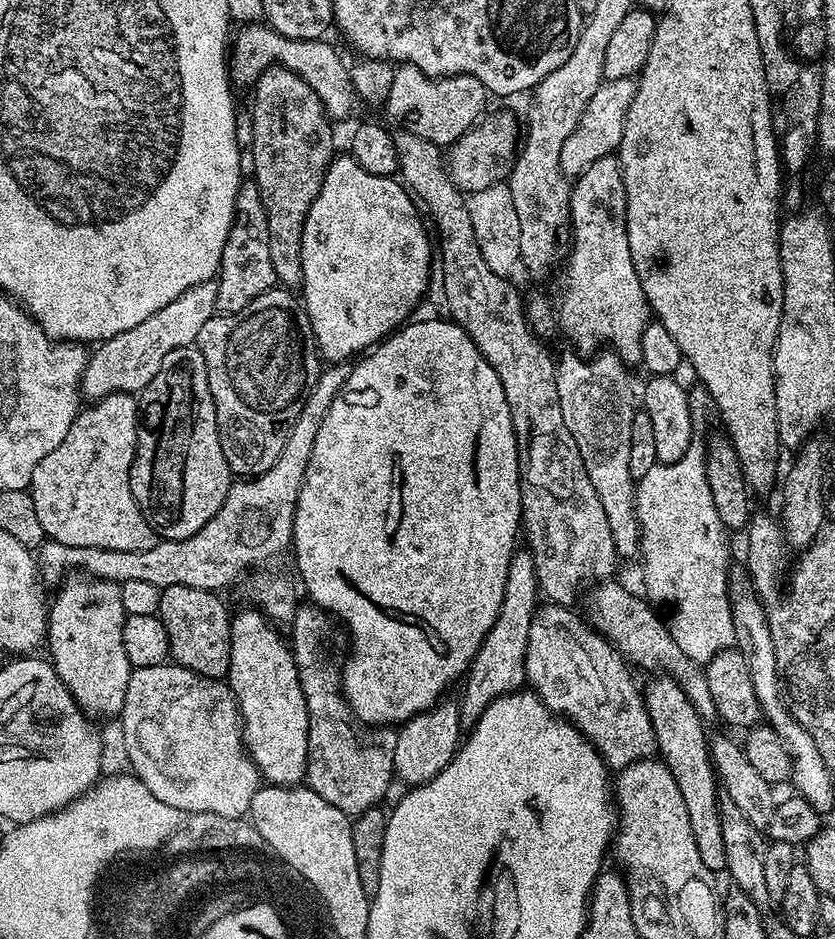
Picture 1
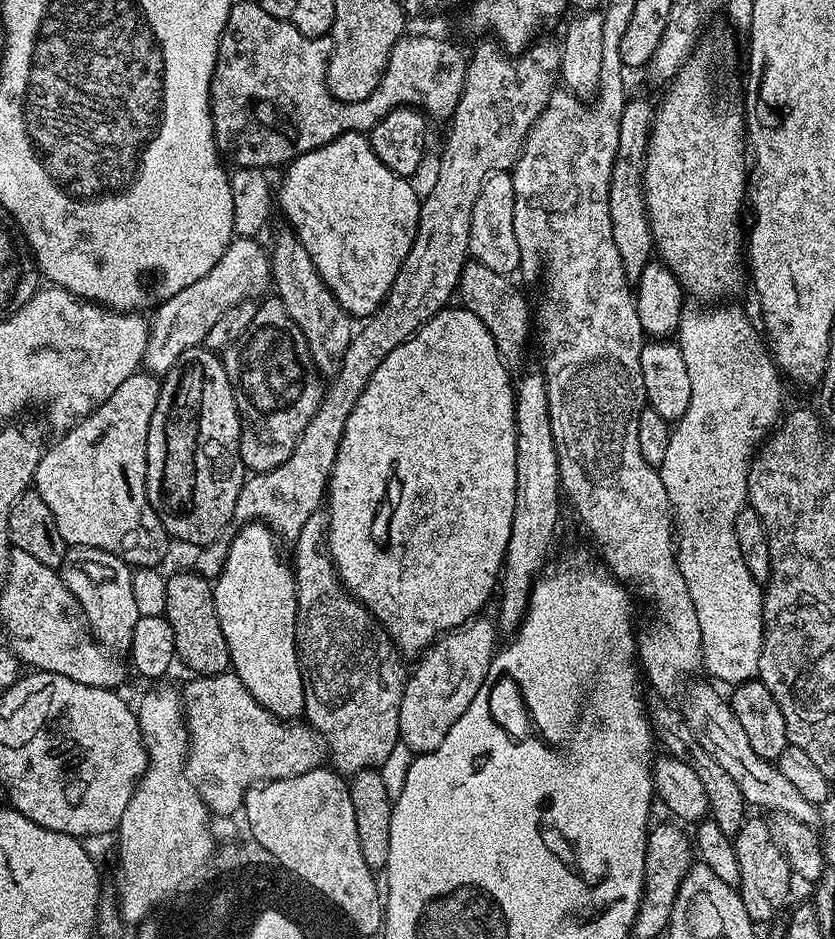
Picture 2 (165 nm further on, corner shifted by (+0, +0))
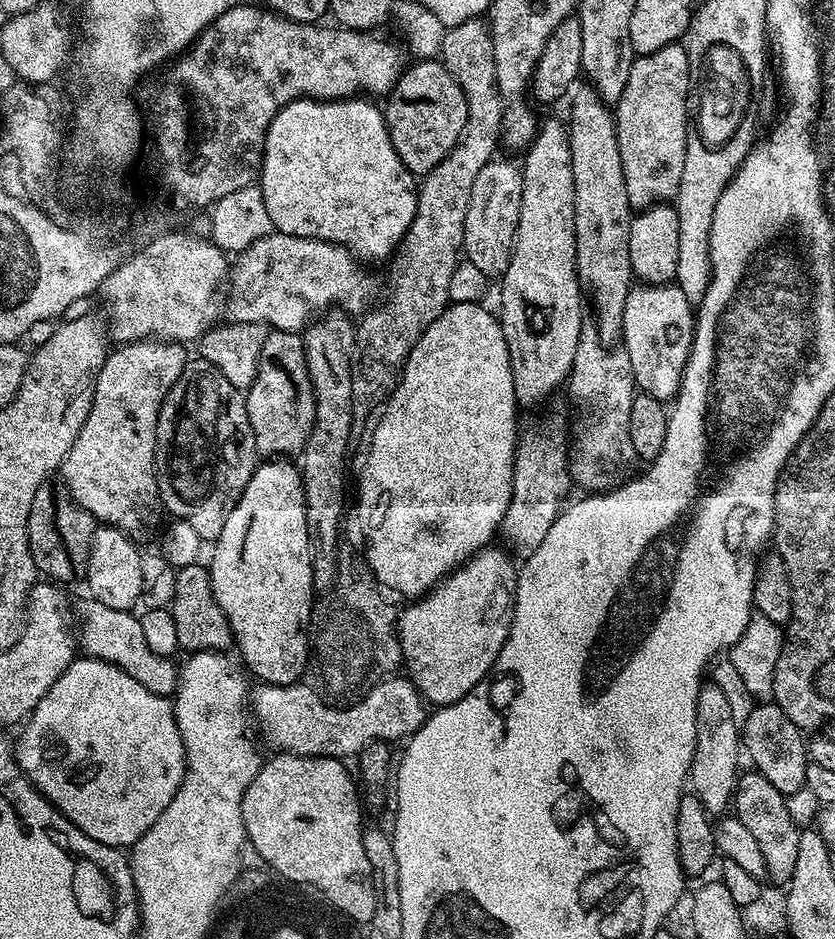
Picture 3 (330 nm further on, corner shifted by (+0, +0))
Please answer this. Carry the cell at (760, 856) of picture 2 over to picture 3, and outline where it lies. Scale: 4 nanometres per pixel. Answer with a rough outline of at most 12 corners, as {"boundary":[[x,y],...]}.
{"boundary":[[755,770],[737,777],[732,810],[757,839],[769,881],[786,884],[800,826]]}

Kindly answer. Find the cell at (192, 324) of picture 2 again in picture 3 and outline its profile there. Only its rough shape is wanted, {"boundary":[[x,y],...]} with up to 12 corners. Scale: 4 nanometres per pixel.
{"boundary":[[274,230],[235,257],[227,319],[303,333],[376,280],[340,244]]}

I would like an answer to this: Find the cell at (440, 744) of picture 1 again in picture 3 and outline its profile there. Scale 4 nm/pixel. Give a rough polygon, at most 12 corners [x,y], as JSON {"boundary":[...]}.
{"boundary":[[489,546],[399,613],[412,685],[458,702],[510,634],[517,565]]}

